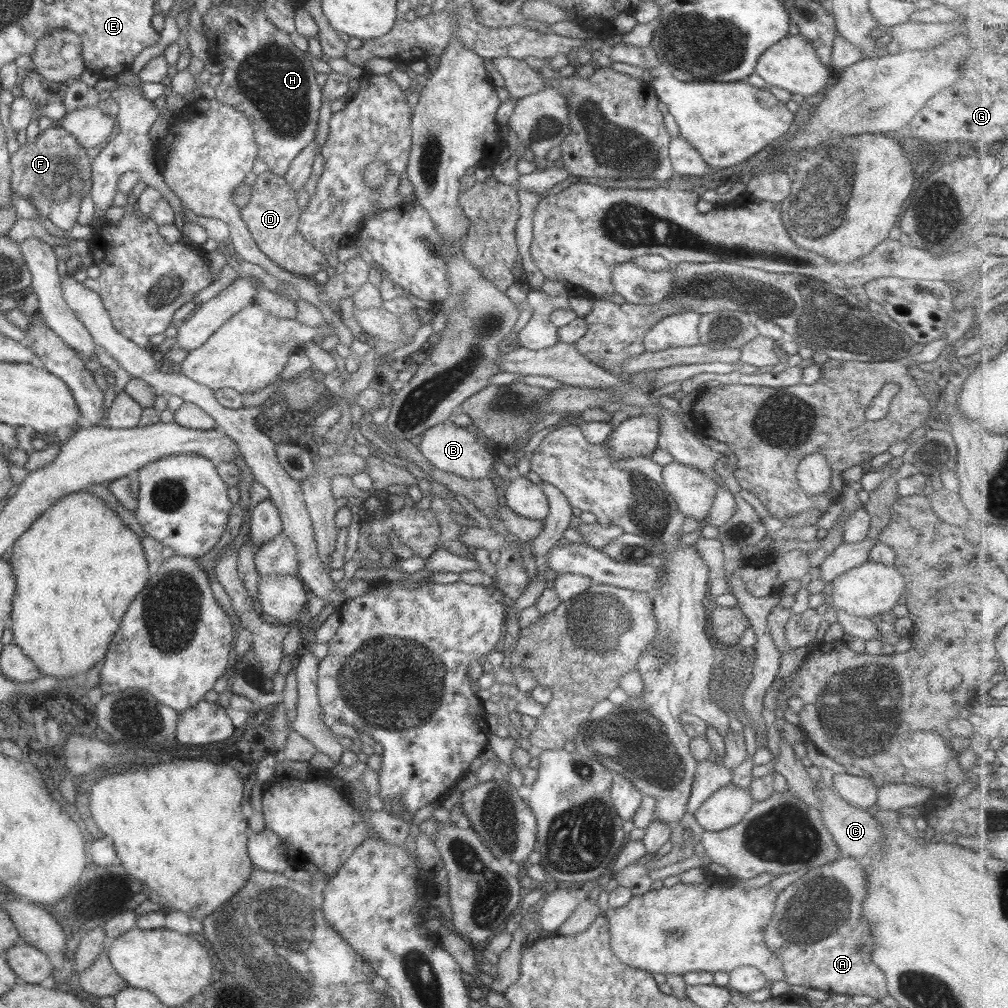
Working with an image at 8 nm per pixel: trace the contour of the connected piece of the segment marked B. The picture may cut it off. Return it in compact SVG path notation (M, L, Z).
M453 423L434 424L427 428L421 435L417 446L423 459L433 468L459 476L465 479L481 479L487 477L492 470L494 450L483 448L475 435L469 434L465 429L455 426Z

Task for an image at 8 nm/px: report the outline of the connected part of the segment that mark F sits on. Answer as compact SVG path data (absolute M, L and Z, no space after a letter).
M47 127L39 131L34 143L26 141L11 152L11 190L31 202L52 231L67 233L76 223L81 198L90 189L90 161L74 136L61 127Z

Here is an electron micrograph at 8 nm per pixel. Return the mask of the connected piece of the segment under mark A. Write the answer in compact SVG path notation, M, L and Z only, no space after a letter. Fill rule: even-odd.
M838 853L835 860L809 869L777 893L773 914L763 930L763 941L767 949L775 954L775 959L779 960L785 984L822 990L828 994L868 996L877 1001L886 996L884 976L869 960L871 936L867 922L861 918L867 875L858 861Z

